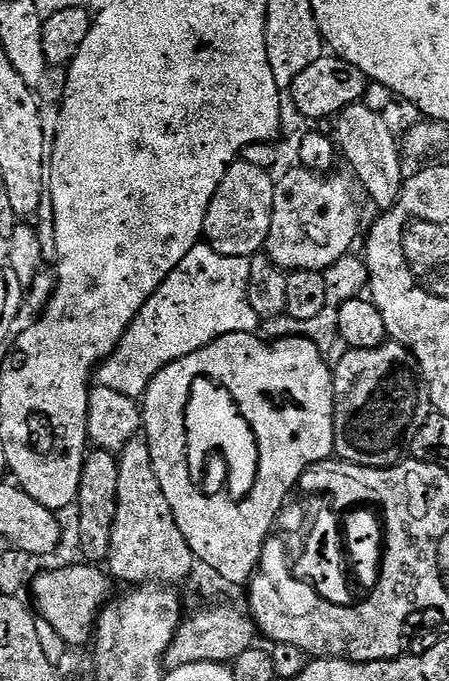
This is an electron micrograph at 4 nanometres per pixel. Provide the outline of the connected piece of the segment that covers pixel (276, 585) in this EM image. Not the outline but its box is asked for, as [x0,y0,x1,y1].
[250,538,324,654]

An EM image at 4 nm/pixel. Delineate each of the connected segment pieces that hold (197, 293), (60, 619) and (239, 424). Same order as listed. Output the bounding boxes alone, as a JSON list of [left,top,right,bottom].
[[99,242,257,398],[30,563,113,646],[184,376,257,483]]

